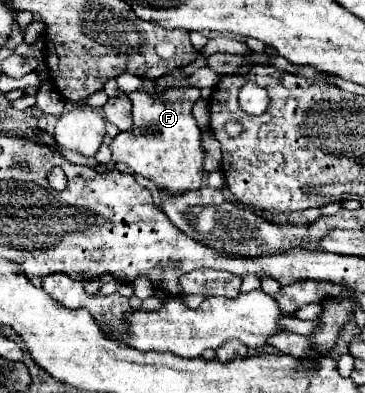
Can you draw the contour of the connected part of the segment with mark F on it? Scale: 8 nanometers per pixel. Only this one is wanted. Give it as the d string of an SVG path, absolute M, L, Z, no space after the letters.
M171 88L165 94L151 96L135 90L129 94L129 98L133 102L133 128L119 132L109 144L113 162L153 180L169 194L201 188L205 180L205 150L201 130L191 112L193 104L199 100L199 92L195 88Z

